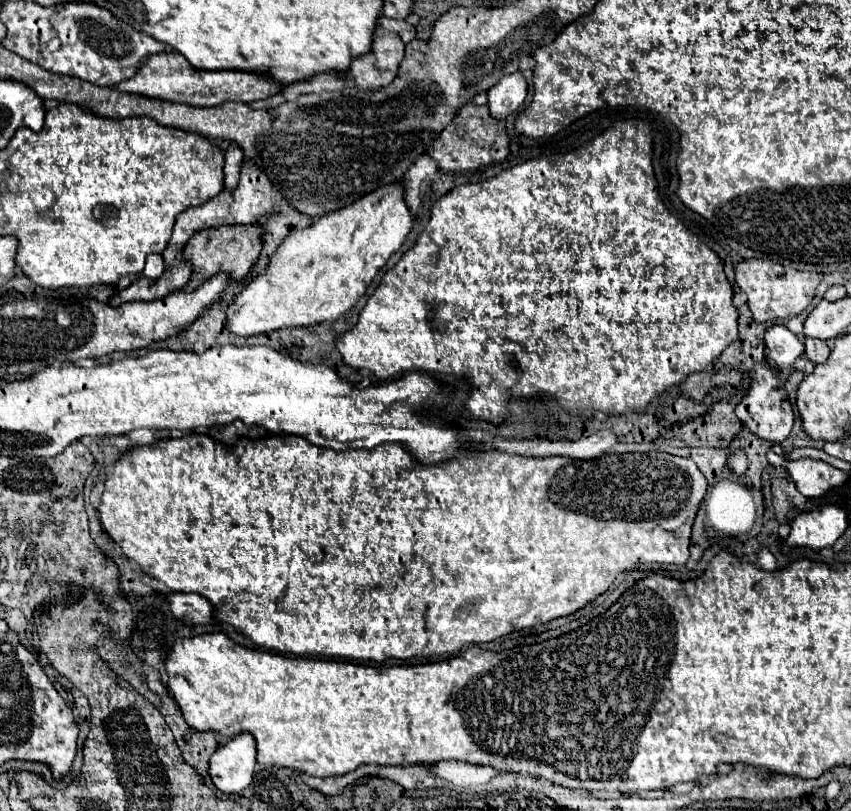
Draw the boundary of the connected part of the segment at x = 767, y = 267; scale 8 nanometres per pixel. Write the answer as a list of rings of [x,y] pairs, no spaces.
[[[751,258],[743,260],[735,268],[735,282],[741,292],[749,298],[749,308],[753,312],[755,322],[781,322],[793,316],[799,316],[815,298],[821,276],[817,272],[795,270],[791,266],[781,266],[767,258]]]

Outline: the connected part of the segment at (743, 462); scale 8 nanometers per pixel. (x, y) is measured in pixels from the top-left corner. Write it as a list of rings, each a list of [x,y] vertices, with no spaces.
[[[735,452],[729,458],[729,464],[731,464],[731,470],[735,470],[737,474],[745,474],[747,472],[747,458],[745,458],[743,452]]]

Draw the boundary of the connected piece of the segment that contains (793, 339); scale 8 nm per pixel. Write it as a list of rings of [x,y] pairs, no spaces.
[[[783,324],[771,326],[765,332],[763,340],[765,340],[767,358],[777,368],[793,366],[793,362],[805,352],[803,342],[791,330],[787,330],[787,326],[783,326]]]

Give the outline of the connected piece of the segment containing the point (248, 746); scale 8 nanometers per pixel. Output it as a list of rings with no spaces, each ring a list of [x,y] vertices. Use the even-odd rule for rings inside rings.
[[[243,732],[217,748],[209,762],[209,776],[217,790],[225,794],[241,794],[255,774],[255,740]]]

